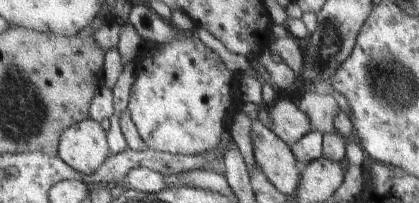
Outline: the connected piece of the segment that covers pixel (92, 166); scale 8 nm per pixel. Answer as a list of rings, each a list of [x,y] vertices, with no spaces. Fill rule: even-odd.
[[[92,118],[76,123],[62,135],[59,156],[76,172],[97,173],[110,158],[107,132]]]

